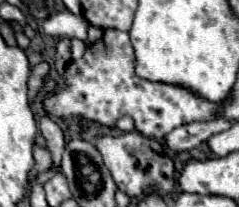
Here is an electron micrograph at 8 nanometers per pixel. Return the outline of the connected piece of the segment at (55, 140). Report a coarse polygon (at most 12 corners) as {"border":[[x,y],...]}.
{"border":[[40,119],[54,165],[60,167],[64,131],[54,121]]}

